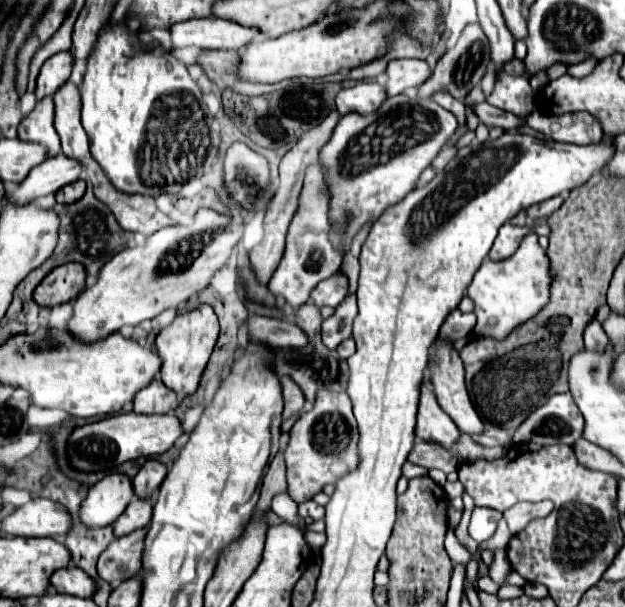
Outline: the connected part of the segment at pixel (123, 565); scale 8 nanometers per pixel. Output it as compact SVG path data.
M139 528L131 534L125 534L117 538L99 558L97 570L99 576L107 582L111 582L113 588L119 586L119 582L133 578L141 570L141 556L143 556L143 540L145 540L147 528Z

